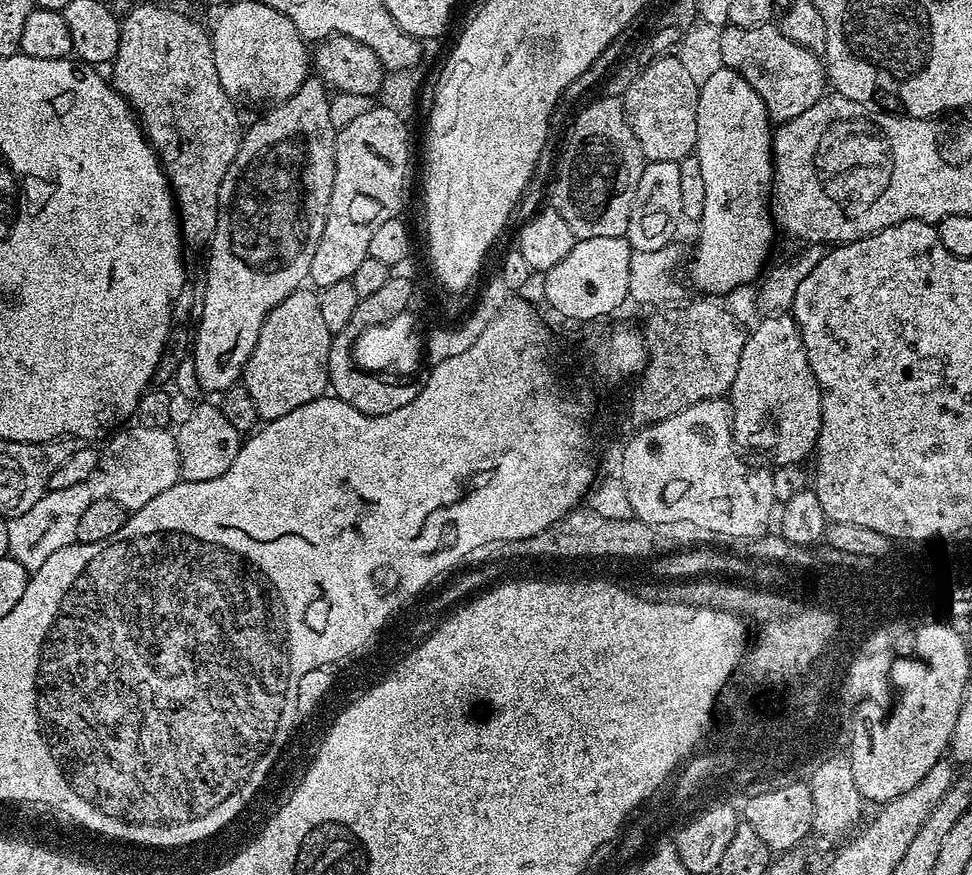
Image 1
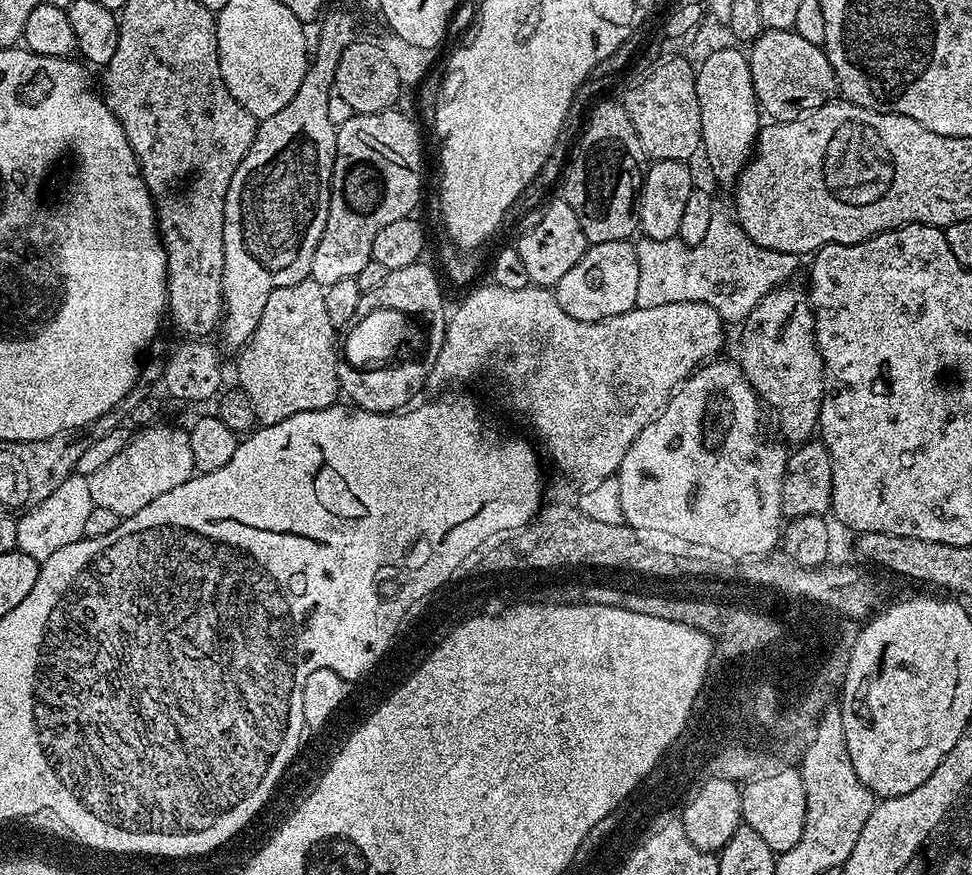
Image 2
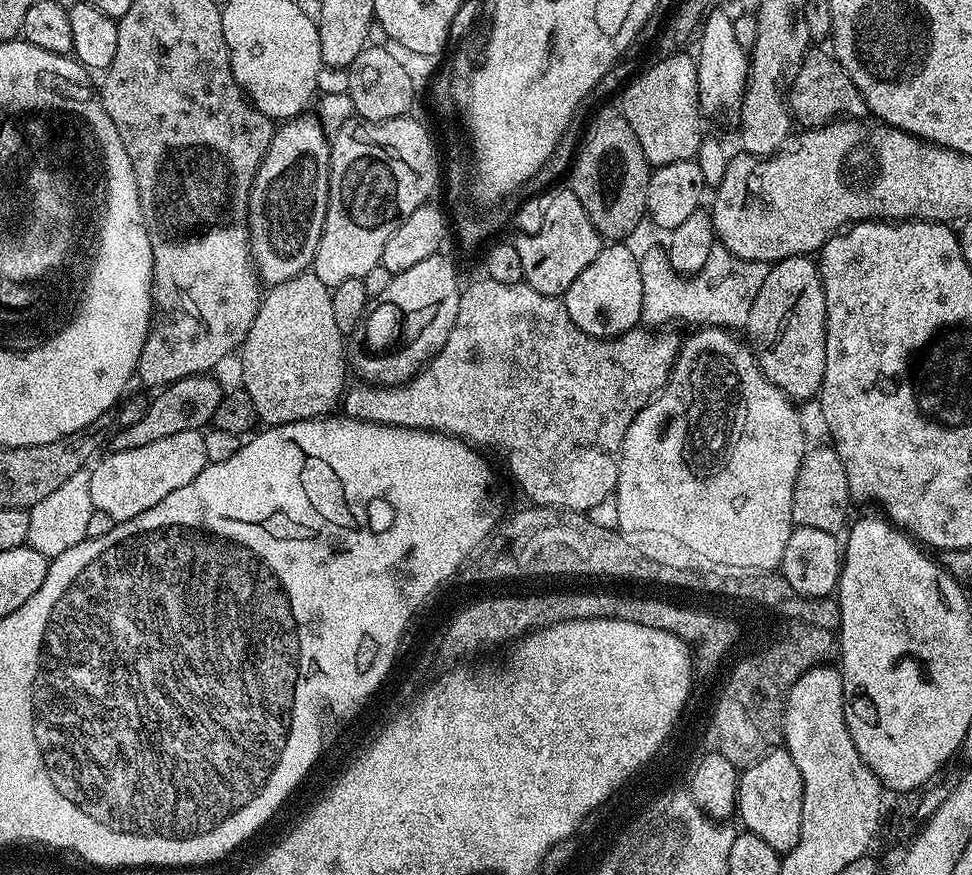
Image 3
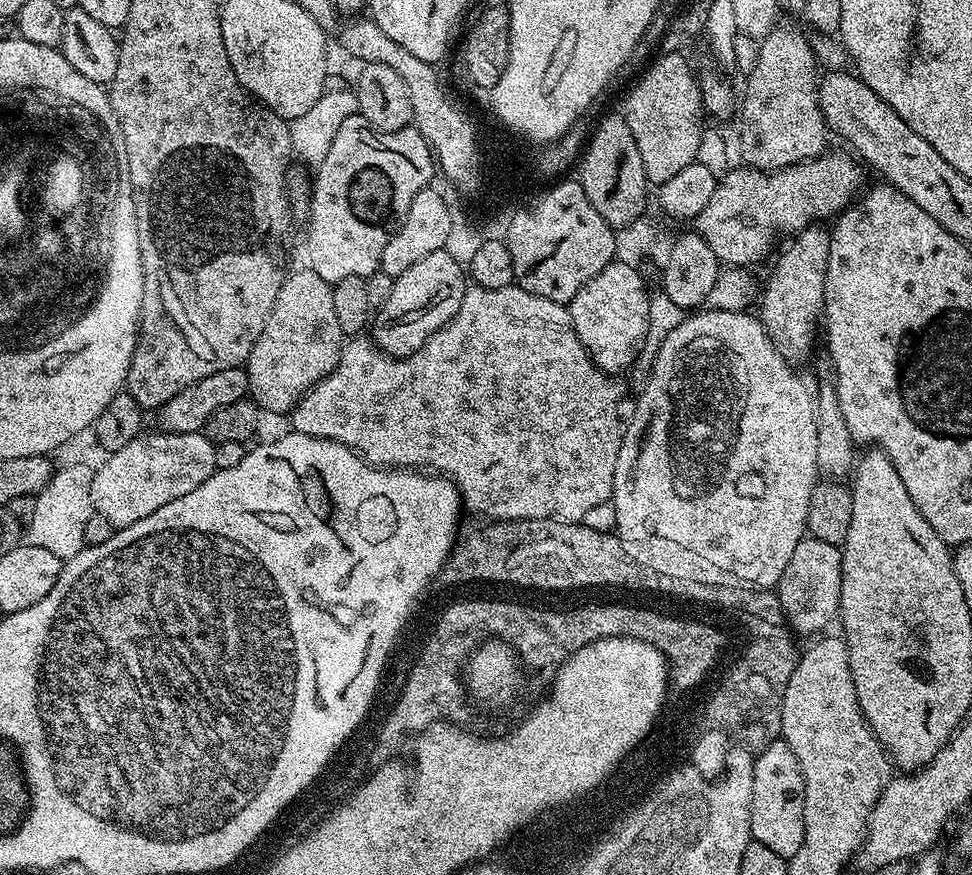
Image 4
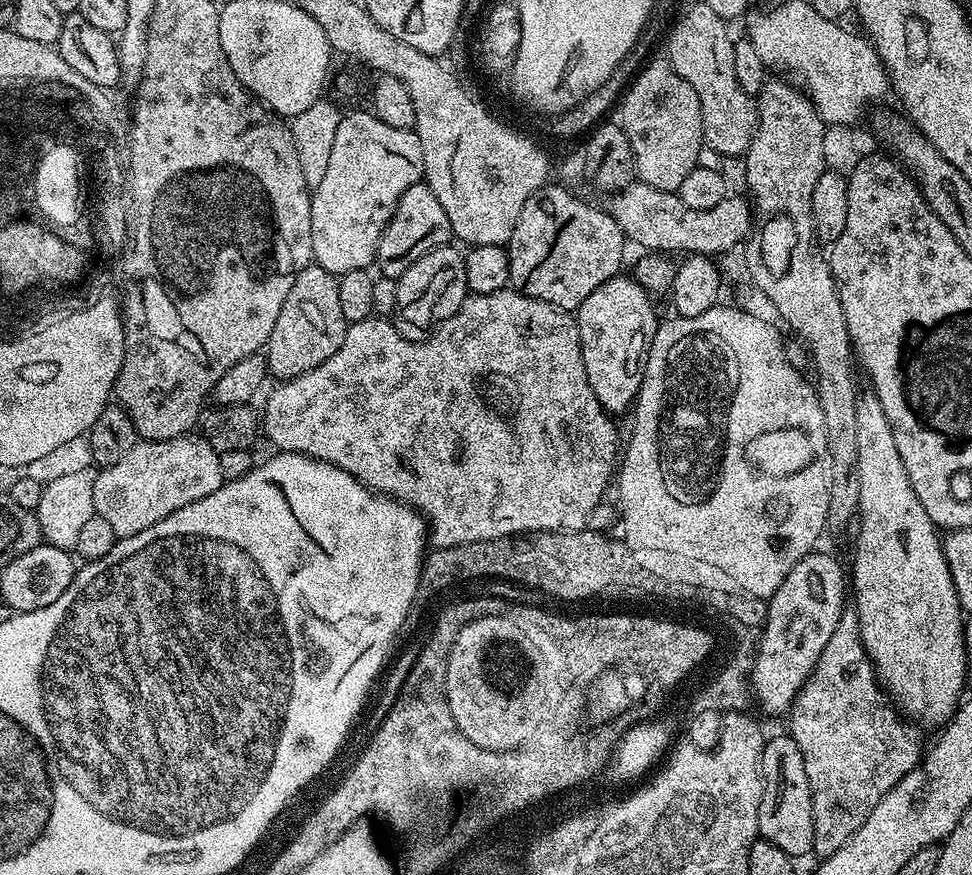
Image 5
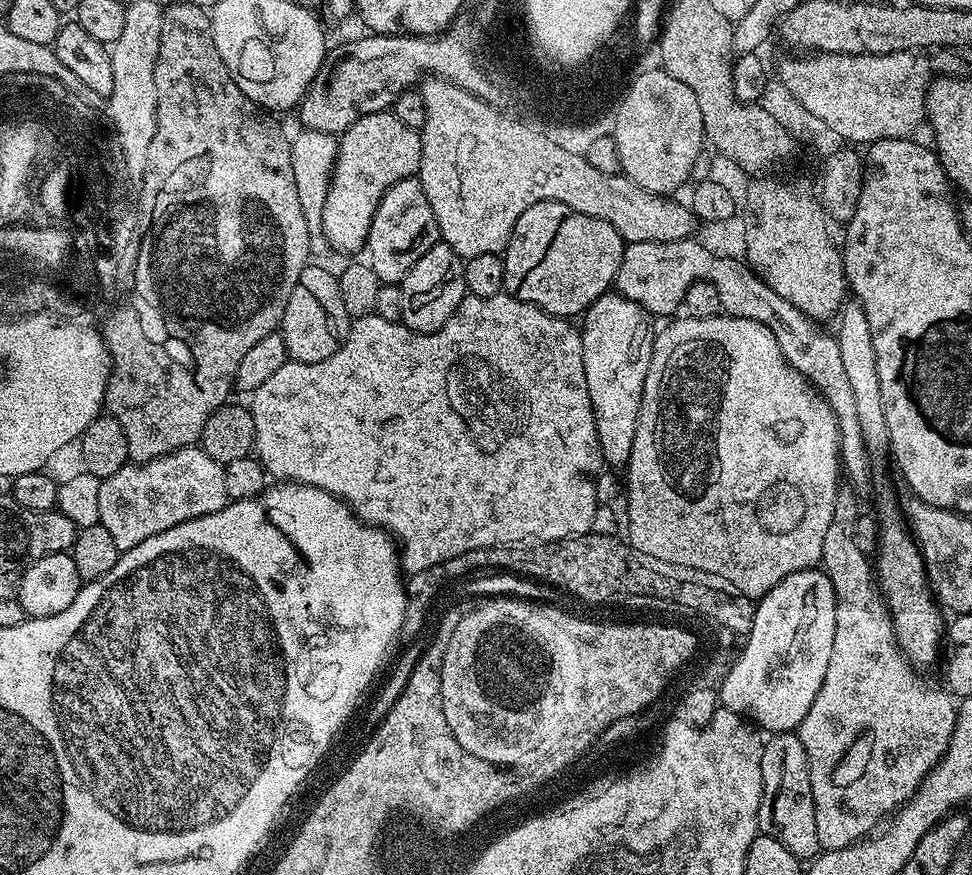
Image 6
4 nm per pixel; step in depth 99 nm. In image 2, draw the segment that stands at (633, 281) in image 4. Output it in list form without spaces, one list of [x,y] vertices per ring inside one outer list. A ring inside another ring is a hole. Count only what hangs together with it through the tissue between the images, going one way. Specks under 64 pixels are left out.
[[[631,239],[618,242],[598,242],[589,244],[588,249],[574,262],[573,268],[554,286],[556,301],[570,318],[578,318],[582,322],[594,322],[614,318],[614,314],[626,314],[636,307],[635,299],[638,289],[638,259],[635,253],[636,245]]]

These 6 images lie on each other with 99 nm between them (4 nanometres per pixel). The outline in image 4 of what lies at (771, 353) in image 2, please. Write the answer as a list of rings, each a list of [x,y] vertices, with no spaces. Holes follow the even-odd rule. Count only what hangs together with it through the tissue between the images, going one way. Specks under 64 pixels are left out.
[[[813,226],[811,228],[803,228],[800,232],[795,233],[791,237],[792,240],[788,244],[788,249],[785,250],[784,253],[781,254],[780,258],[777,260],[776,265],[772,268],[772,273],[768,276],[768,281],[764,284],[764,293],[762,291],[758,296],[758,304],[760,300],[760,312],[758,311],[758,319],[761,324],[764,325],[764,329],[766,330],[766,334],[772,339],[774,342],[774,346],[779,350],[781,355],[784,356],[784,359],[789,362],[797,362],[796,360],[800,360],[804,355],[807,354],[808,351],[812,348],[812,339],[816,336],[816,324],[818,328],[818,321],[821,319],[823,310],[824,310],[824,291],[826,290],[826,262],[828,261],[828,255],[830,254],[830,238],[832,237],[831,231],[827,227],[824,226]]]

